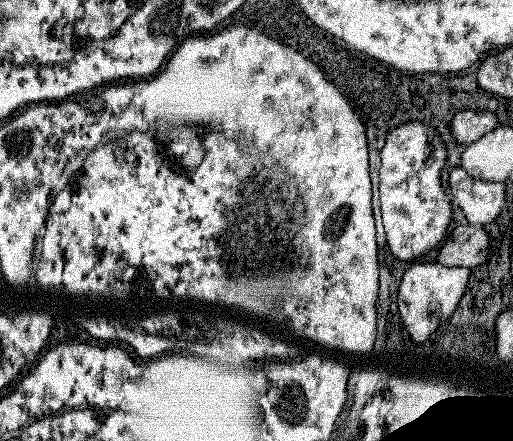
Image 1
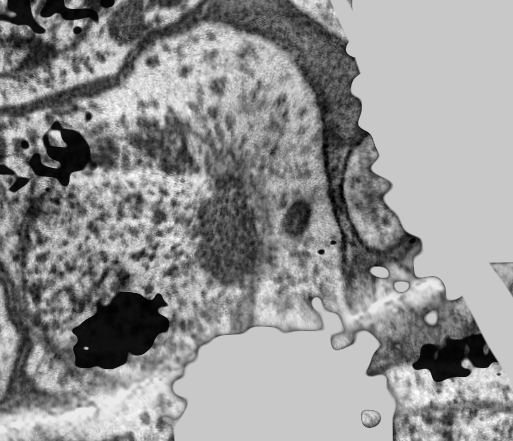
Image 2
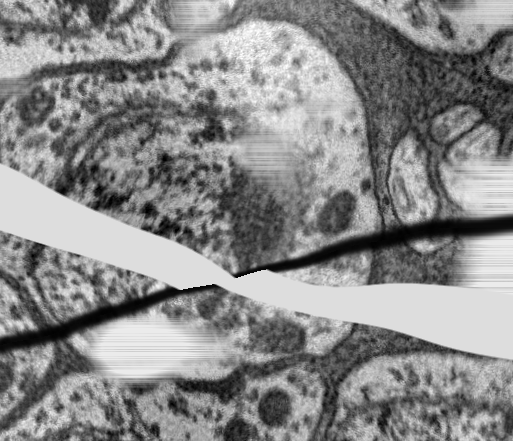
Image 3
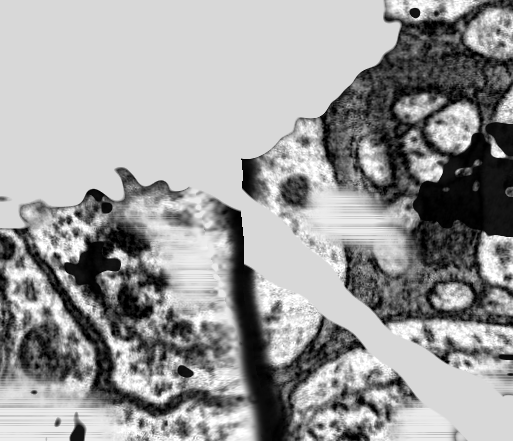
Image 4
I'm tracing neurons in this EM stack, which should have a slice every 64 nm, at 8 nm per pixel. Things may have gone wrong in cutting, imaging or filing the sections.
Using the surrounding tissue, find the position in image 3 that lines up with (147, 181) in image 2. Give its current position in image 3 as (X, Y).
(175, 144)

